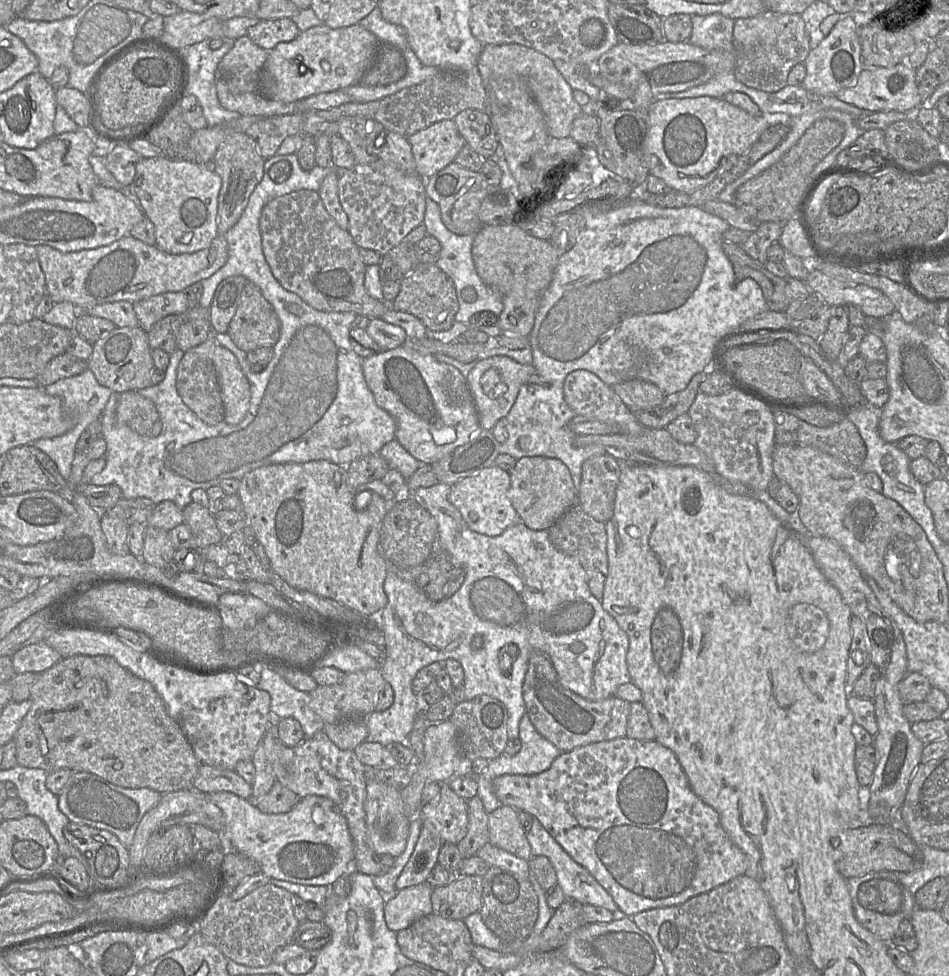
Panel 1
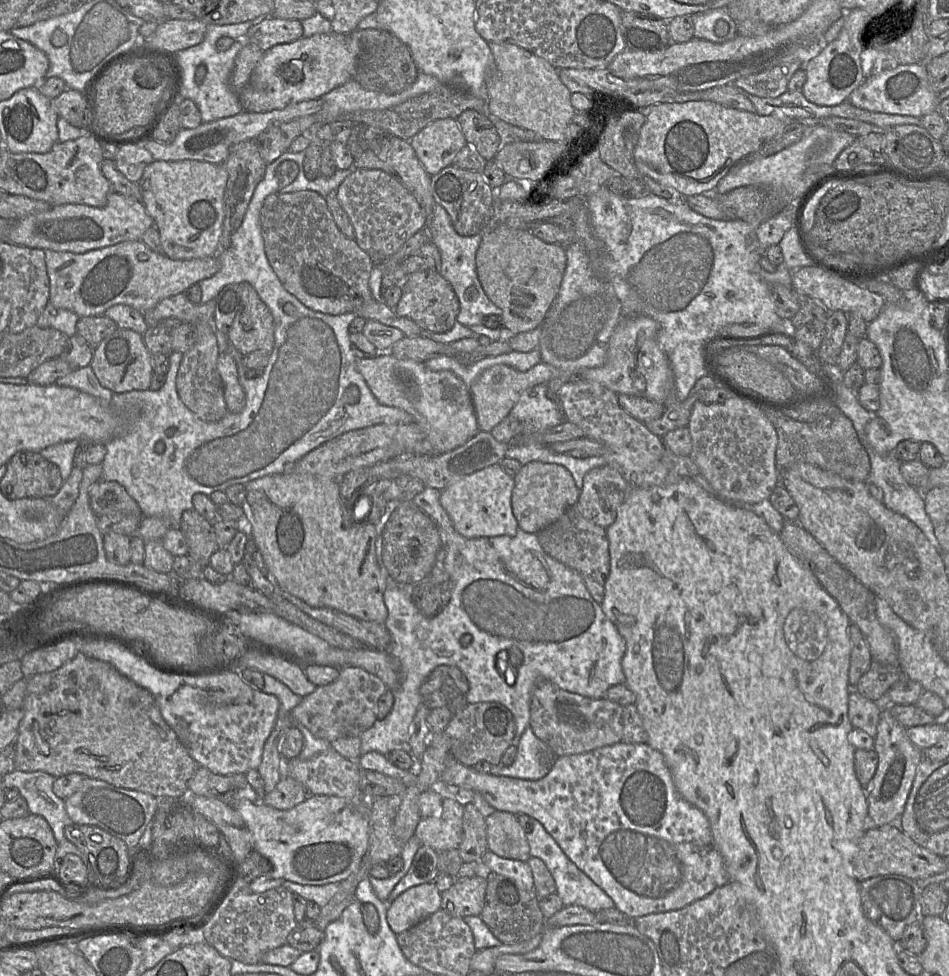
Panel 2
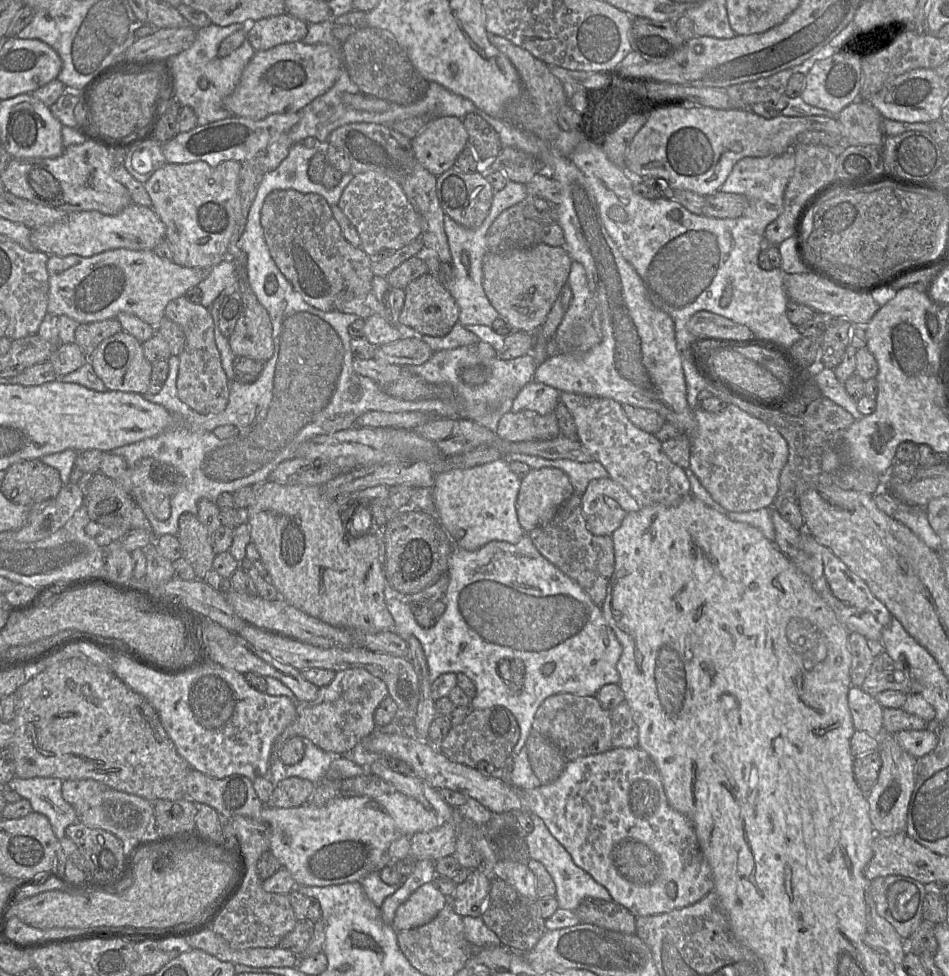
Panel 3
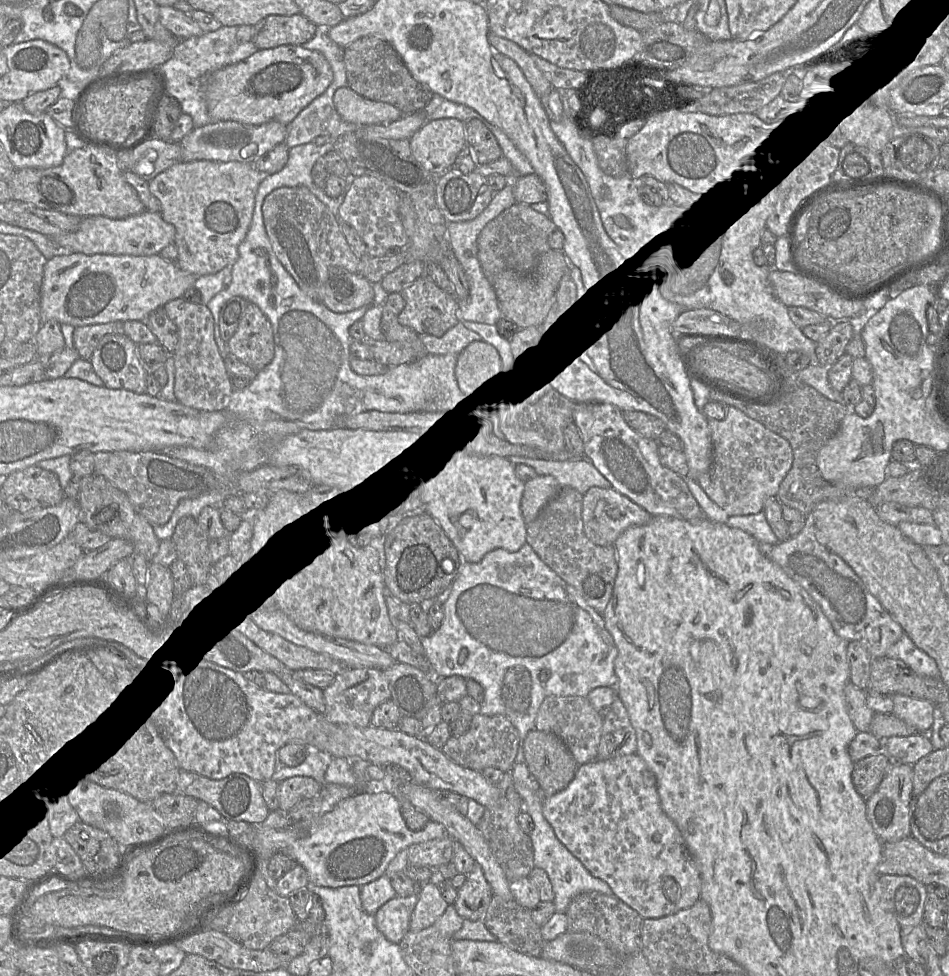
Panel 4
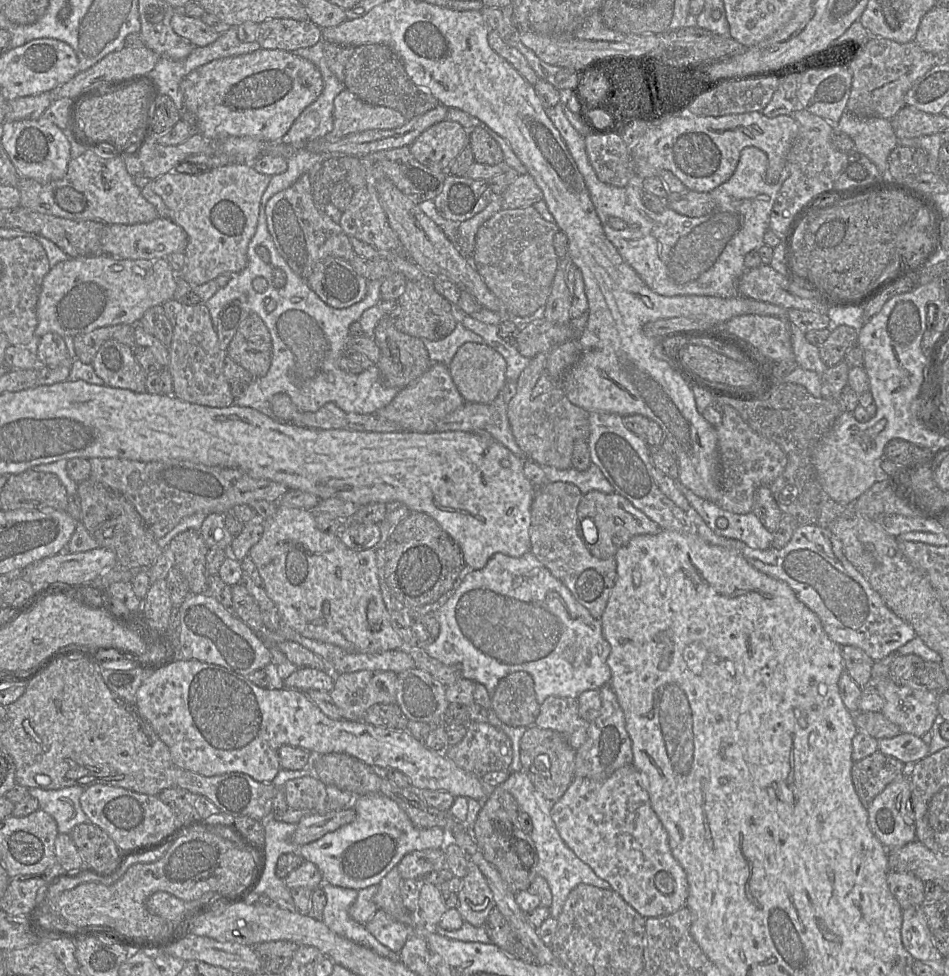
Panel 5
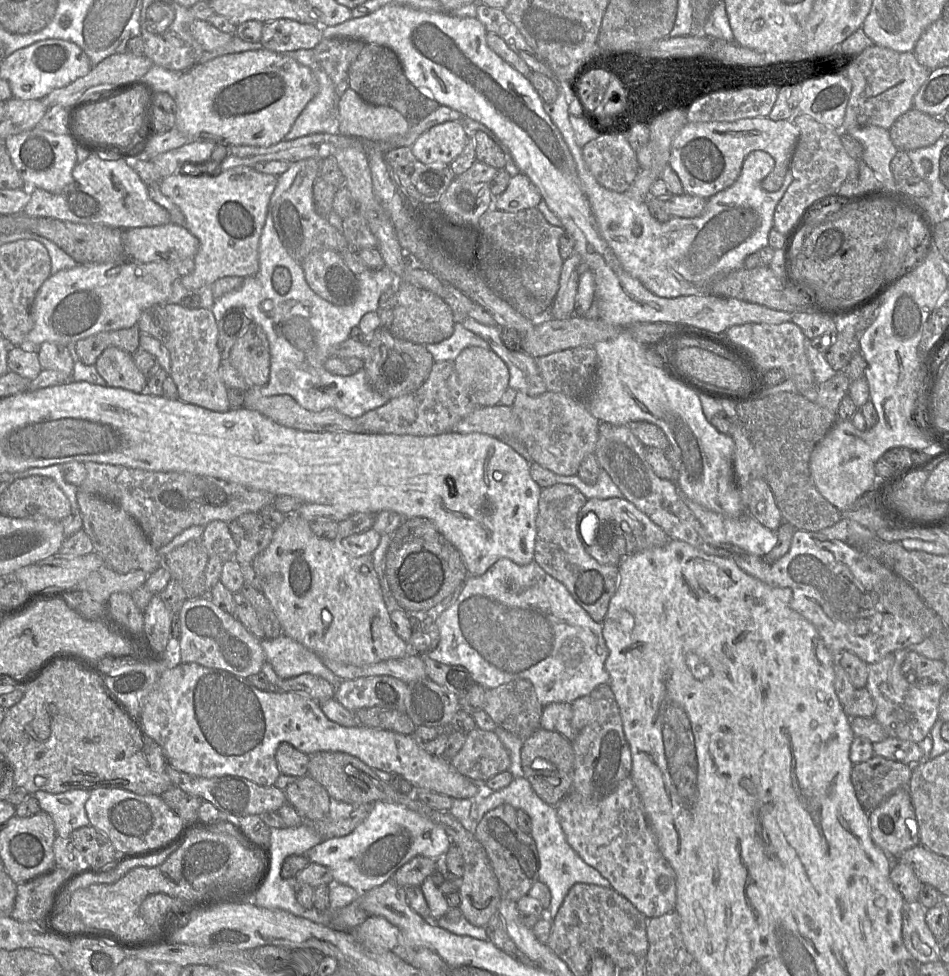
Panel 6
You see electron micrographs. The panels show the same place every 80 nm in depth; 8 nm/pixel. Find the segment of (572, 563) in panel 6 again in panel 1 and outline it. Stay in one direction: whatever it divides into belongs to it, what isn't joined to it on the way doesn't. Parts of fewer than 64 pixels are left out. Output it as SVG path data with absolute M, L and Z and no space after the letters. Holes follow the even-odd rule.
M577 503L569 508L553 526L548 529L548 537L559 552L579 560L587 575L591 593L601 601L606 577L608 575L607 534L605 523L586 514Z

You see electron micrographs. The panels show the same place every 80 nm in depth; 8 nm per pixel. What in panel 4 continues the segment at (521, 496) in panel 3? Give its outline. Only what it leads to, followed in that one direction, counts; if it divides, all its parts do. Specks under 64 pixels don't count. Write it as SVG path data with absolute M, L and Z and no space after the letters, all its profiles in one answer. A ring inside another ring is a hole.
M537 475L525 482L521 499L521 513L526 524L536 519L560 488L556 478L551 475Z

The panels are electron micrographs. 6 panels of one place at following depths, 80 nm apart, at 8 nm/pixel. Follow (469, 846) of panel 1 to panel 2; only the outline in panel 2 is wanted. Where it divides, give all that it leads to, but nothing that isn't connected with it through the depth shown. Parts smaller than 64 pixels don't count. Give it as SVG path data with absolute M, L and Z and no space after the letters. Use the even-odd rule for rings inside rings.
M473 803L463 812L463 838L458 851L463 863L480 861L487 851L486 820Z

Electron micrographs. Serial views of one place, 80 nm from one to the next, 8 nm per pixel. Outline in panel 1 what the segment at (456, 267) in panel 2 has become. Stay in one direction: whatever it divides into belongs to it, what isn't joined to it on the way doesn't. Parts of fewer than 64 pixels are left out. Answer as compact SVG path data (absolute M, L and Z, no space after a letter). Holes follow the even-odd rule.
M429 197L426 198L423 224L427 234L436 238L441 244L441 252L435 264L449 276L456 289L459 310L455 315L455 321L468 324L472 316L481 311L491 311L499 316L504 309L503 301L498 293L484 283L474 264L472 245L475 234L457 235L448 230L442 222L438 204Z

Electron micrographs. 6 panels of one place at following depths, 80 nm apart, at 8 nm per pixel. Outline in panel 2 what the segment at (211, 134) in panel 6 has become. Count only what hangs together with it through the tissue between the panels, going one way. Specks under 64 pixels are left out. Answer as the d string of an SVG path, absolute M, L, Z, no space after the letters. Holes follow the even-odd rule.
M358 32L315 34L294 42L277 44L264 52L248 84L238 93L246 112L282 110L298 102L320 99L349 80L354 80L360 55Z

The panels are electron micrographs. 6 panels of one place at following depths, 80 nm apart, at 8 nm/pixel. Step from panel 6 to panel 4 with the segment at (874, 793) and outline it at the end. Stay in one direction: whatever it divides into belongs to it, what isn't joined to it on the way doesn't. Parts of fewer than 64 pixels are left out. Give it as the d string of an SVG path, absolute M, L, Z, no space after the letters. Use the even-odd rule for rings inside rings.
M886 753L870 755L854 763L852 781L856 791L865 799L869 799L878 789L892 765Z

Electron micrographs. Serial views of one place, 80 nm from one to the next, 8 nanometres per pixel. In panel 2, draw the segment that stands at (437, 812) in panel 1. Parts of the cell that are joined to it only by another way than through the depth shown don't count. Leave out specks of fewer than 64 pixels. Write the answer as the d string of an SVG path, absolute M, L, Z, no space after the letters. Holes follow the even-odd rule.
M444 795L438 815L421 818L414 836L420 845L429 846L437 853L458 849L463 838L463 812L463 805Z

